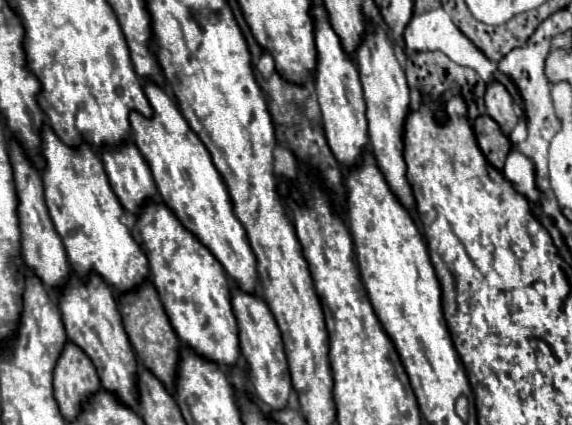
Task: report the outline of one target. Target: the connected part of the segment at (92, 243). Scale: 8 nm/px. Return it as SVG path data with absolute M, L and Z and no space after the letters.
M48 123L42 125L40 151L46 161L42 169L46 205L66 247L72 271L76 271L78 277L86 277L92 269L102 275L116 293L130 291L130 287L148 279L146 255L142 255L142 249L134 241L130 229L120 221L124 209L110 189L98 151L88 143L78 147L64 145Z

